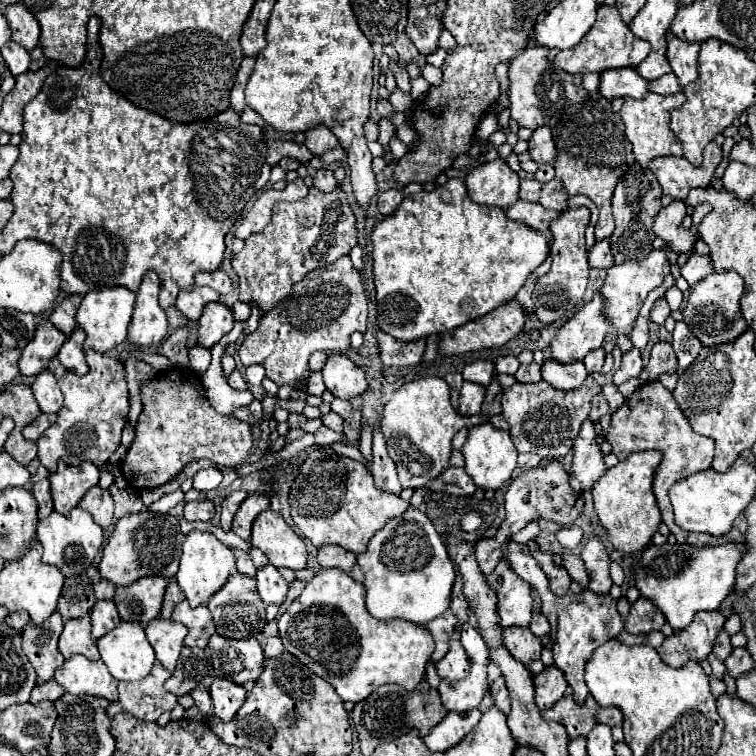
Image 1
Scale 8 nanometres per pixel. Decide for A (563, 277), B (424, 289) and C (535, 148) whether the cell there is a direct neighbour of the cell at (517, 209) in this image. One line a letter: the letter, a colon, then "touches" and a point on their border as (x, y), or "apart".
A: touches (552, 221)
B: touches (524, 224)
C: apart

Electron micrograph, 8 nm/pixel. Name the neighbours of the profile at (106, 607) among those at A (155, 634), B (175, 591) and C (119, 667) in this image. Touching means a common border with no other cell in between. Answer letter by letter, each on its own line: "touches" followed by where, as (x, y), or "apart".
A: apart
B: apart
C: touches (109, 630)

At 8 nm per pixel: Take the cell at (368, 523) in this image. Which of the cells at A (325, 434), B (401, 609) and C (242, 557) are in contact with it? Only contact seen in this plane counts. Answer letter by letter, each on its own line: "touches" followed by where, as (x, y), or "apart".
A: touches (322, 445)
B: touches (380, 528)
C: apart

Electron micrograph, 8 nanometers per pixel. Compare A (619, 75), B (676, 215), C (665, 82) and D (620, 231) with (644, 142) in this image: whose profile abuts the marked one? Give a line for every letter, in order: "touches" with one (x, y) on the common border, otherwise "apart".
A: touches (636, 98)
B: apart
C: touches (664, 94)
D: touches (640, 165)

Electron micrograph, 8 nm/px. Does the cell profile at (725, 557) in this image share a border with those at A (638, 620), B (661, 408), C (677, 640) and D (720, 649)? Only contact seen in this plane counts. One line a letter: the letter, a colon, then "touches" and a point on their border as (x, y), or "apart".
A: touches (656, 606)
B: touches (694, 543)
C: touches (687, 626)
D: apart

